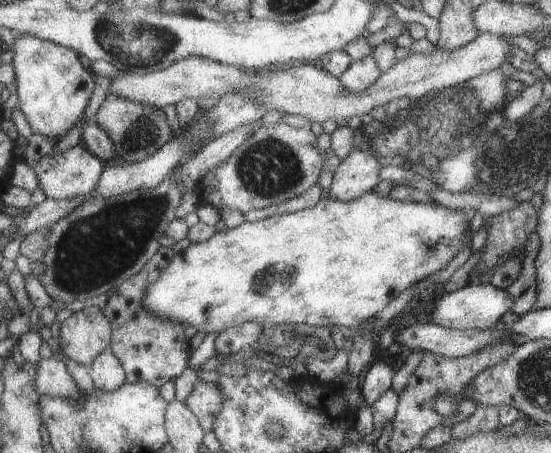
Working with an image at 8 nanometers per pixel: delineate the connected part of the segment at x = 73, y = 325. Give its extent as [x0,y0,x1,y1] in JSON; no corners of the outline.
[59,306,112,369]

